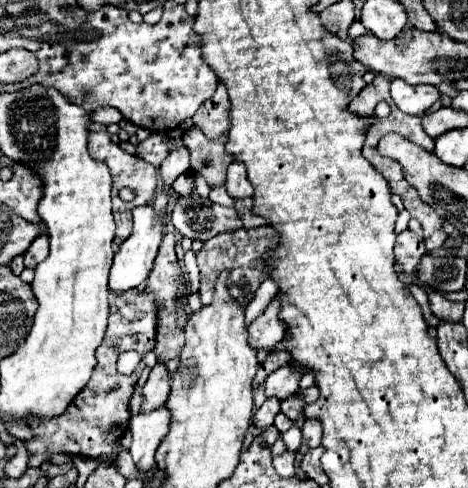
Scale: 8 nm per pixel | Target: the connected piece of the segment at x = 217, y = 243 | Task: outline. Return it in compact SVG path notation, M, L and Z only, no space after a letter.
M270 226L250 228L250 230L236 230L236 232L224 232L214 236L212 240L204 242L202 252L198 254L198 266L200 266L200 300L202 306L212 304L214 296L214 280L220 276L220 272L230 272L228 288L234 300L242 306L248 306L258 290L258 286L268 278L268 268L264 266L262 254L266 254L272 246L278 244L278 236Z

